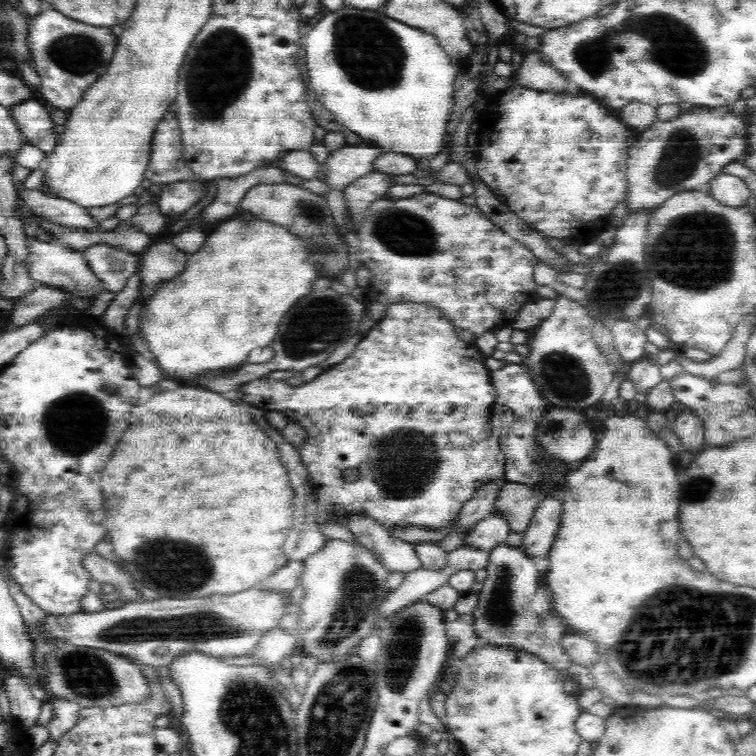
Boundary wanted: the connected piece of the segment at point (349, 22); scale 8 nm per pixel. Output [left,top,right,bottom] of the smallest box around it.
[304,6,462,158]

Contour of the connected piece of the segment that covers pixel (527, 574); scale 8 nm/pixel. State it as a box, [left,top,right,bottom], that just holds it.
[471,545,572,672]

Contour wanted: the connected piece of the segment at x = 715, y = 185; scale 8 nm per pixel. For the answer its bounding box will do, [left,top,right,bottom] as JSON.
[703,173,751,207]

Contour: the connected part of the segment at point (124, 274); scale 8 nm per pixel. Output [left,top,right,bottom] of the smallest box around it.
[82,242,141,293]

